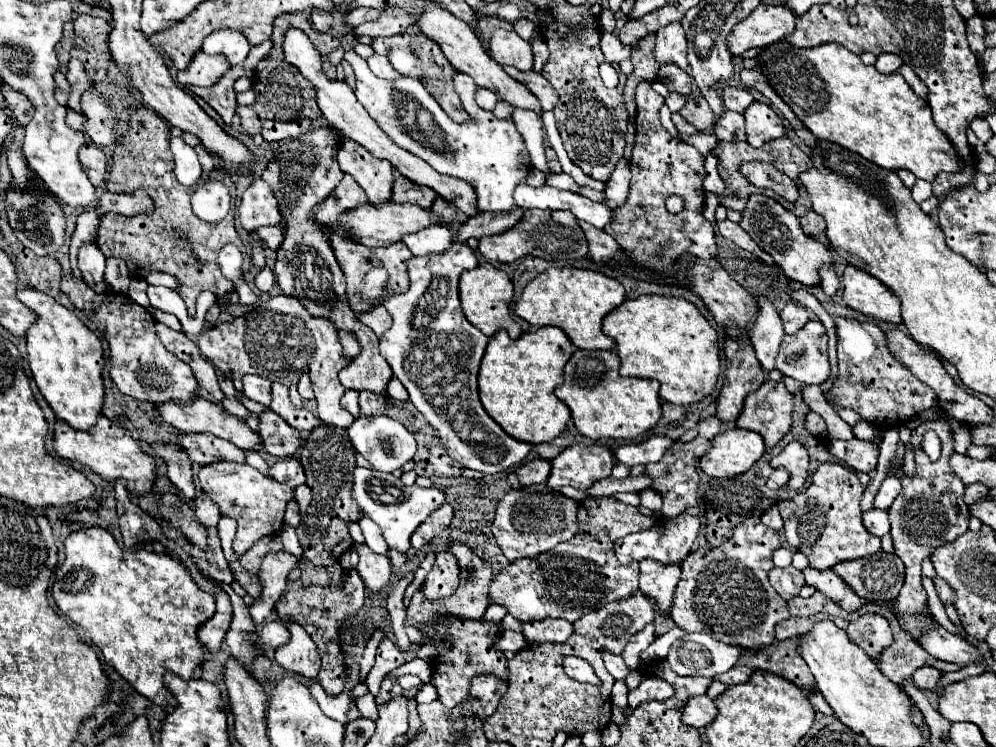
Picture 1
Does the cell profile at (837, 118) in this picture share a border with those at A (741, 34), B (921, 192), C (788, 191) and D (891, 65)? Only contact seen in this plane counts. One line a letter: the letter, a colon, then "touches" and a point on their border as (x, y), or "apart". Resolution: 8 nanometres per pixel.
A: touches (771, 45)
B: touches (924, 180)
C: apart
D: touches (883, 72)

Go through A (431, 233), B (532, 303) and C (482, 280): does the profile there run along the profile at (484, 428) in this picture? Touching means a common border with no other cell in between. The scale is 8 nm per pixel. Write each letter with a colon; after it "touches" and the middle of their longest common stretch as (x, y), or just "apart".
A: touches (433, 254)
B: apart
C: touches (461, 307)

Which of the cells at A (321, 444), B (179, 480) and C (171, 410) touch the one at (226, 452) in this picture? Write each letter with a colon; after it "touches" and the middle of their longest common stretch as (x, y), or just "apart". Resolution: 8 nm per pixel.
A: apart
B: touches (185, 451)
C: touches (215, 436)

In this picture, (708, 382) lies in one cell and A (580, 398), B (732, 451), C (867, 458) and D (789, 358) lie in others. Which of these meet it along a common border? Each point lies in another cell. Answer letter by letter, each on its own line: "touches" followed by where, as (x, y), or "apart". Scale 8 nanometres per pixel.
A: touches (637, 376)
B: apart
C: apart
D: apart

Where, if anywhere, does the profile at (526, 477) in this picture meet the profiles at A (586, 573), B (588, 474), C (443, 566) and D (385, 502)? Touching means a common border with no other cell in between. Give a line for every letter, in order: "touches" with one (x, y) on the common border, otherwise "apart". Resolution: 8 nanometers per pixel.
A: apart
B: touches (549, 471)
C: apart
D: apart

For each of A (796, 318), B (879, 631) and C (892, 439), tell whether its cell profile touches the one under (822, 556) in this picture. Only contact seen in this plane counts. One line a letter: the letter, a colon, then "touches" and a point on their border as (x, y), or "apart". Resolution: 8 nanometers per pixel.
A: apart
B: apart
C: touches (860, 500)

